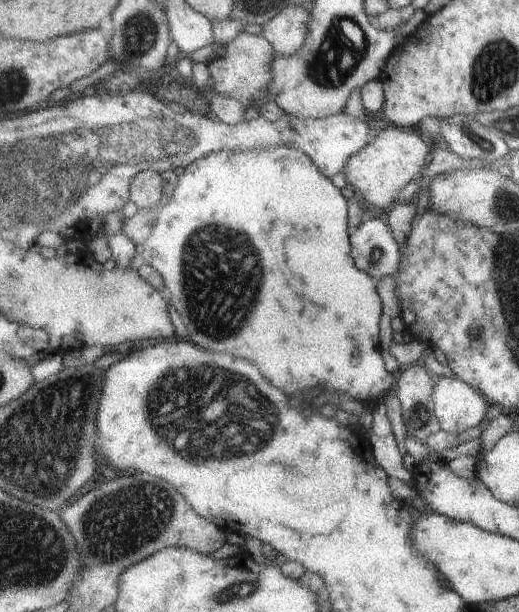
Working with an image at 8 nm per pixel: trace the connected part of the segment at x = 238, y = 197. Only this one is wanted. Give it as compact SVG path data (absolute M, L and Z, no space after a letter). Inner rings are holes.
M279 145L269 149L241 151L241 153L224 150L209 155L207 159L187 169L187 175L181 179L179 187L175 189L175 195L171 197L171 201L165 205L165 211L161 213L161 223L155 227L155 233L144 244L142 256L163 275L167 289L171 291L171 303L179 311L195 345L201 345L209 351L223 351L241 359L251 359L251 363L255 363L267 375L267 379L271 379L271 383L275 383L275 387L279 387L285 395L293 397L299 391L325 387L329 393L339 393L339 395L349 391L351 401L363 403L371 408L391 390L394 379L392 373L385 369L381 357L383 348L380 341L380 323L383 316L383 299L379 295L378 281L357 269L355 259L351 257L349 227L348 200L343 197L341 189L337 189L317 169L314 160L299 147Z

